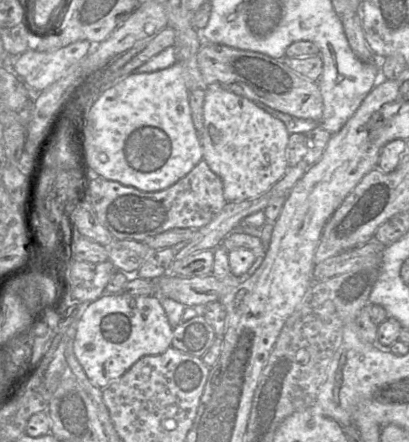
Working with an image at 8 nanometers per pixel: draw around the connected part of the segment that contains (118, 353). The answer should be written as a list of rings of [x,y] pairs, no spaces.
[[[104,293],[89,303],[78,321],[74,354],[90,381],[104,389],[140,358],[166,352],[172,339],[173,328],[160,297]]]

